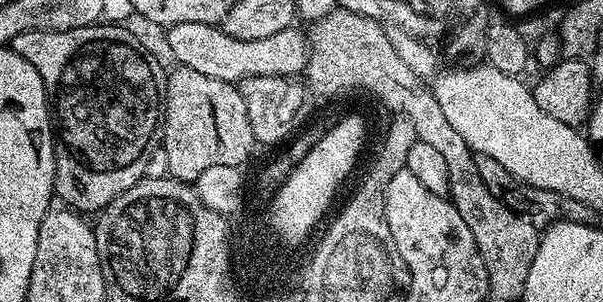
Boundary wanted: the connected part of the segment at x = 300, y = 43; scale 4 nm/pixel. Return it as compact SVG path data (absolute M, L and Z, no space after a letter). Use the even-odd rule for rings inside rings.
M176 24L165 31L166 46L177 65L192 68L192 72L204 72L212 80L224 80L235 84L252 76L280 76L293 78L301 75L308 60L308 38L298 28L276 32L276 36L264 36L264 40L236 40L217 25Z

